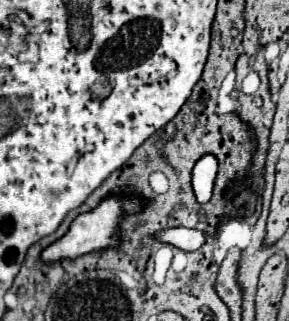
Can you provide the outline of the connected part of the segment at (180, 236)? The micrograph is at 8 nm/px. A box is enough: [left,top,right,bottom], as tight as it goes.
[154,227,206,251]

